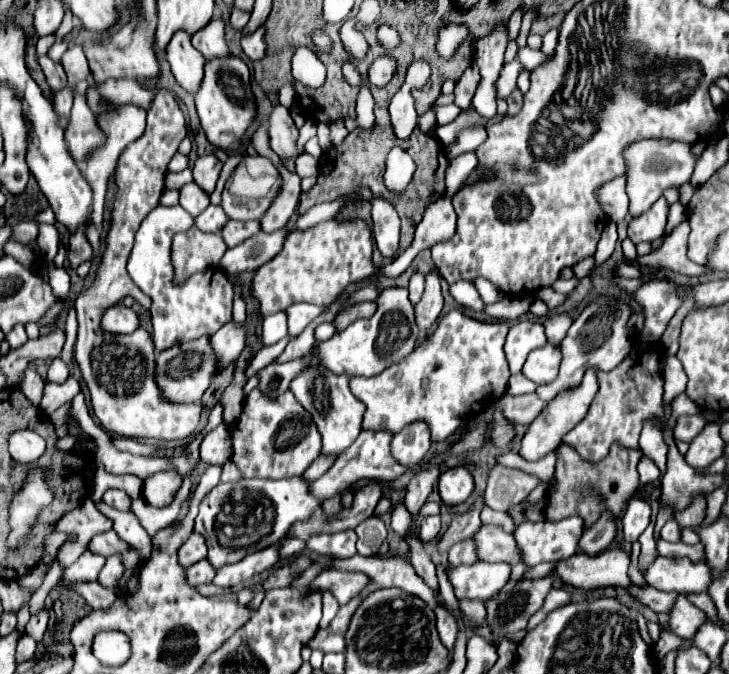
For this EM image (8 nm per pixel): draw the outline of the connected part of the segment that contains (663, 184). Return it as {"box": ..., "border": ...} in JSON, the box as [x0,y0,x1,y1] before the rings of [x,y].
{"box":[624,139,696,217],"border":[[[642,139],[636,143],[630,143],[624,149],[626,159],[626,191],[630,197],[630,215],[636,217],[650,209],[650,205],[662,197],[662,193],[670,187],[684,185],[690,181],[696,159],[690,153],[688,143],[682,141],[668,141],[668,139]]]}

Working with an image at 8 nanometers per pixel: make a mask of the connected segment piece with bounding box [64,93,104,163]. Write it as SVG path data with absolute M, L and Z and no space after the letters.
M84 93L74 95L72 115L64 129L64 139L68 143L68 151L70 151L72 159L76 163L82 163L86 159L86 155L104 141L104 135L94 119L94 113L90 111L90 107L86 103Z

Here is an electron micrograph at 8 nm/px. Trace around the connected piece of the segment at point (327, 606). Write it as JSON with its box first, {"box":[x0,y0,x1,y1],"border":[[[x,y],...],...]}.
{"box":[320,591,338,629],"border":[[[328,591],[326,593],[322,593],[324,597],[324,615],[322,615],[322,619],[320,619],[320,629],[326,629],[328,627],[328,623],[330,623],[330,619],[336,615],[336,611],[338,611],[338,603],[336,603],[336,599],[332,597],[332,595],[328,595]]]}

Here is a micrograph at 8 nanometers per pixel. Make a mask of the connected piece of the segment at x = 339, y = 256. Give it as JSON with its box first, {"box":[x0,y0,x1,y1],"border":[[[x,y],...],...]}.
{"box":[250,219,378,317],"border":[[[362,219],[326,221],[306,231],[292,231],[276,259],[254,271],[250,291],[260,303],[264,317],[284,311],[298,301],[330,307],[348,283],[378,271],[372,263],[372,247],[372,231]]]}

